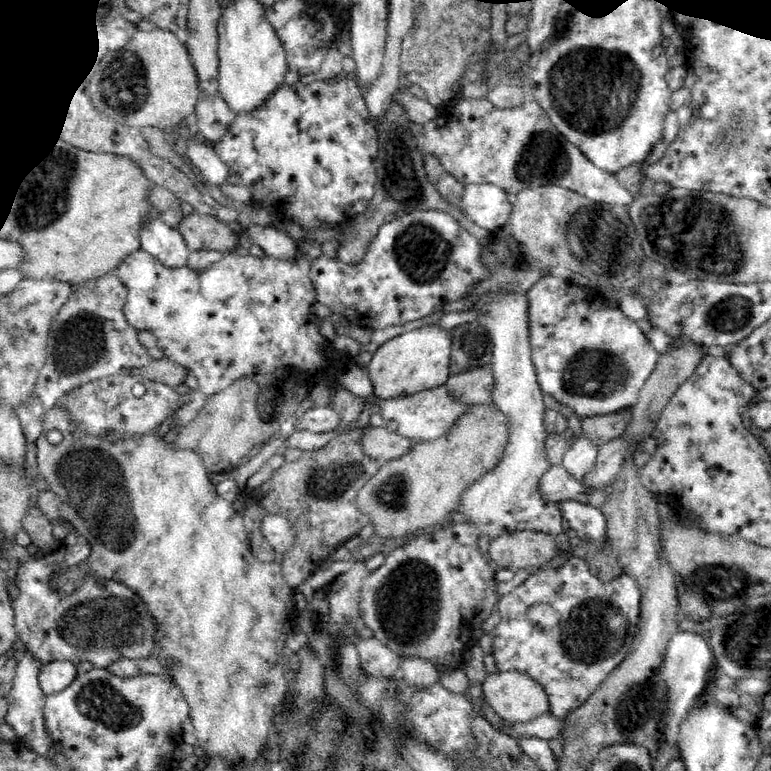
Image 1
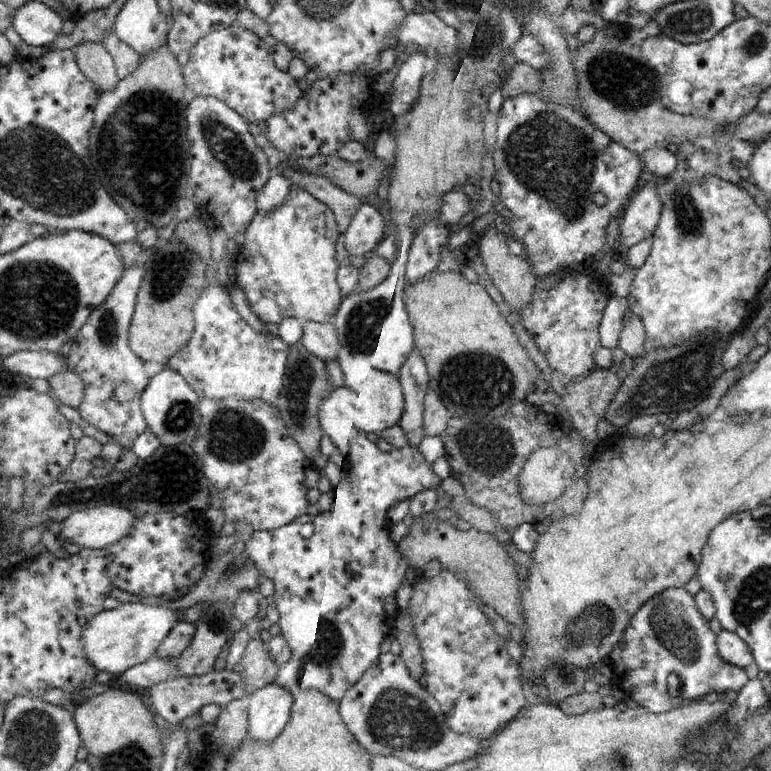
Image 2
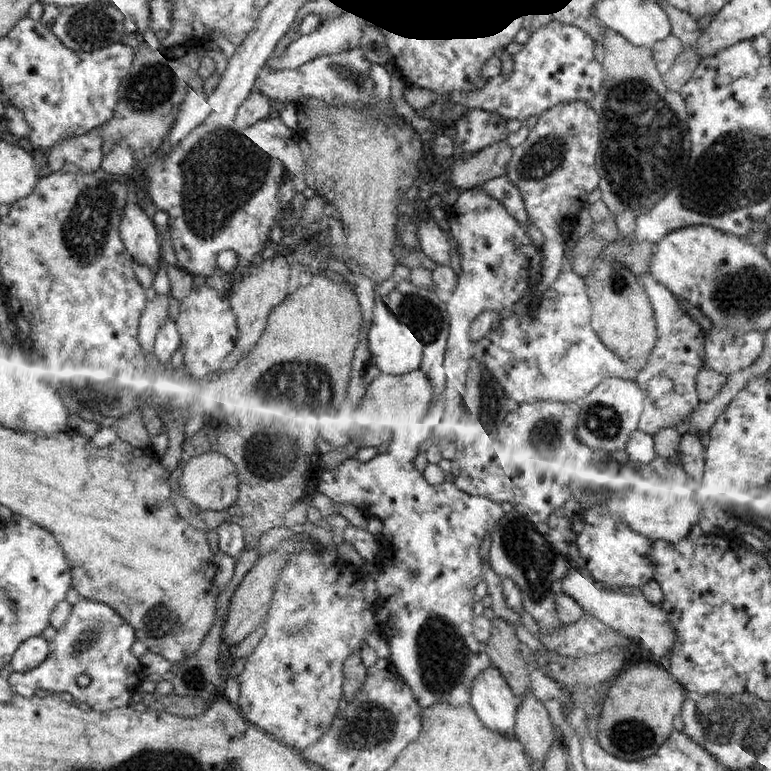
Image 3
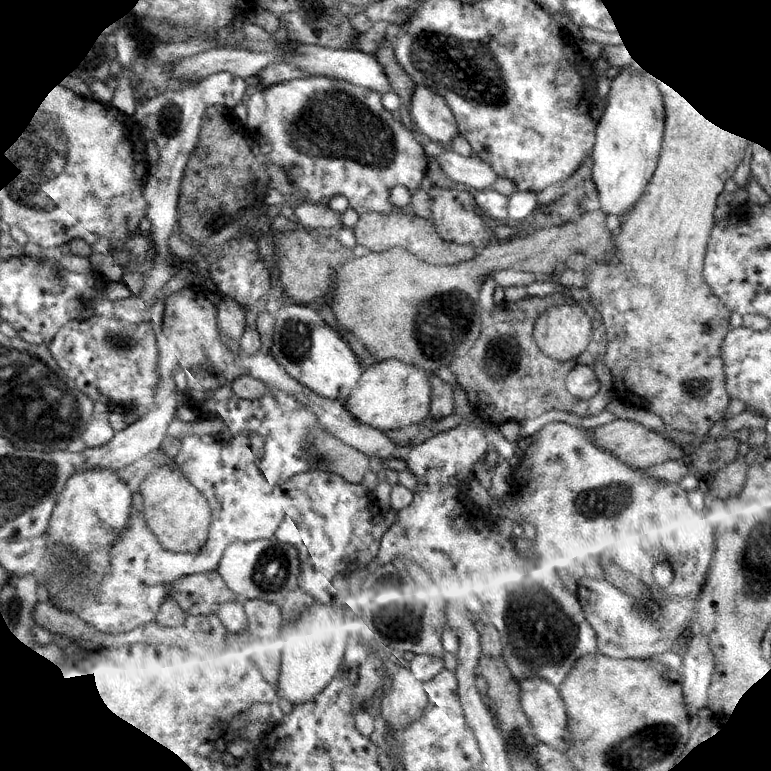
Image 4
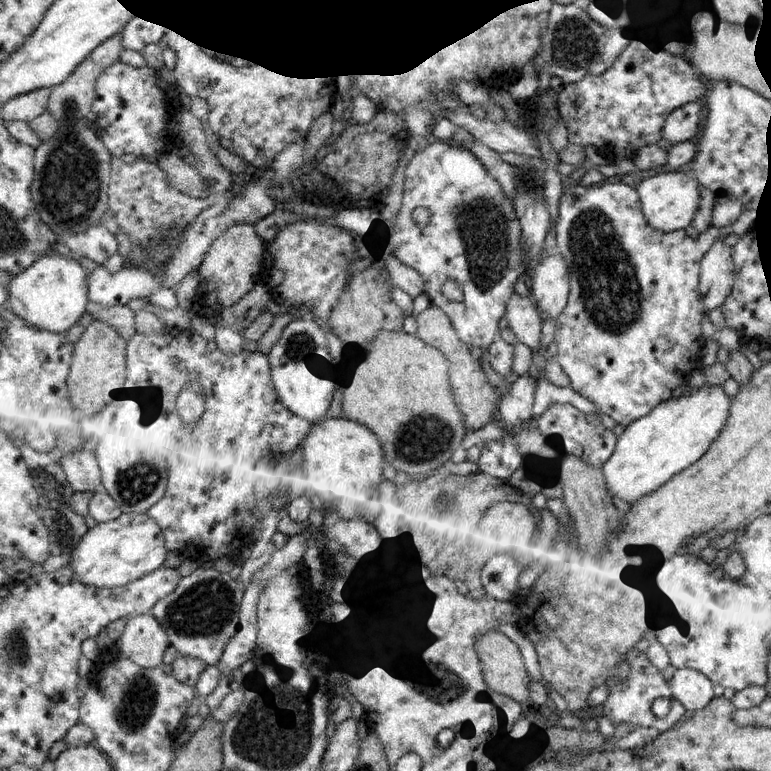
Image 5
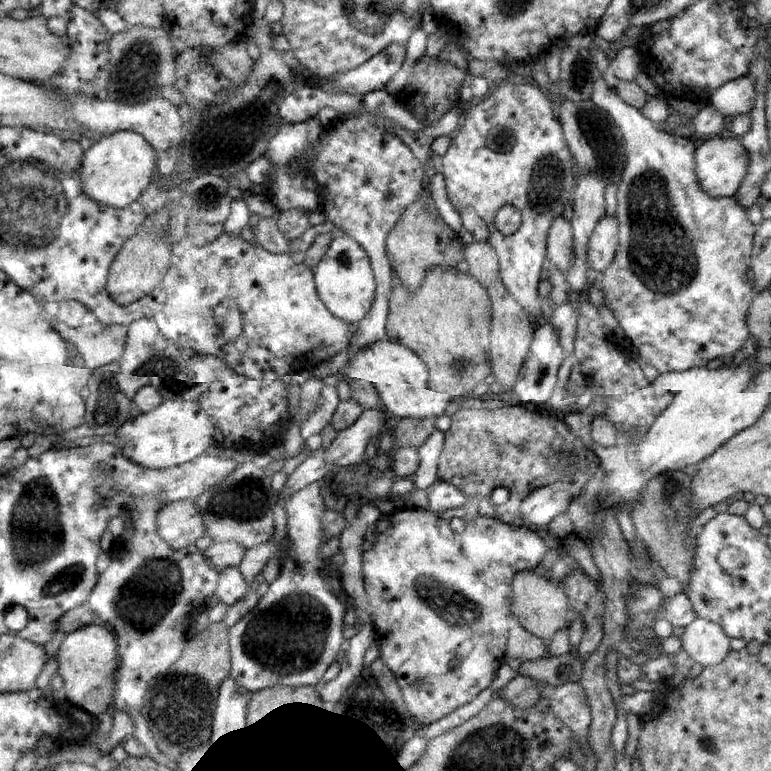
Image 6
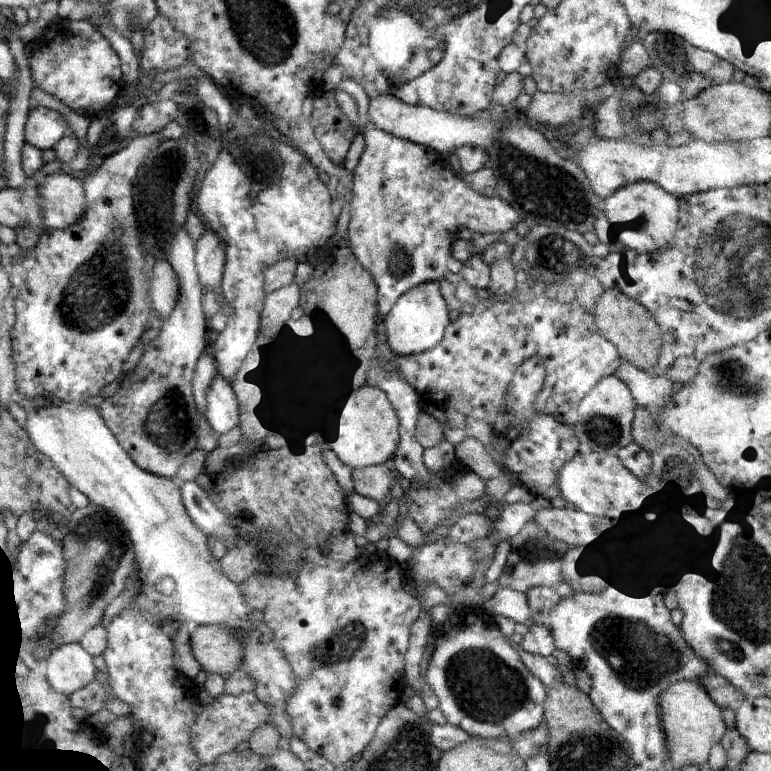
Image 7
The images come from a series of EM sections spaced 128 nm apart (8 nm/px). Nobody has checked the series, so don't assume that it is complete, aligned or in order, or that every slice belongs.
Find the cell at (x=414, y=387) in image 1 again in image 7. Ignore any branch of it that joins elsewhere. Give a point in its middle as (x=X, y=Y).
(x=362, y=430)

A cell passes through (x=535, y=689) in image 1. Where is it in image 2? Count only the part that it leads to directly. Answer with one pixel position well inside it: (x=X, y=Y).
(x=641, y=221)

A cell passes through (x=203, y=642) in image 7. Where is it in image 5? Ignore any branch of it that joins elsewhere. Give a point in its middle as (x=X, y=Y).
(x=506, y=673)

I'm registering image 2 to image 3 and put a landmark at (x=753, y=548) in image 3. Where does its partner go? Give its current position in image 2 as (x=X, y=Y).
(x=16, y=554)

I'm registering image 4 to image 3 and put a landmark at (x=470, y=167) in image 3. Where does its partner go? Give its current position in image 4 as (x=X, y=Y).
(x=154, y=271)

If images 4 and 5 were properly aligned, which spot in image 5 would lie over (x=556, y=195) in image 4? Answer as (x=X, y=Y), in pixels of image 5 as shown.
(x=591, y=419)

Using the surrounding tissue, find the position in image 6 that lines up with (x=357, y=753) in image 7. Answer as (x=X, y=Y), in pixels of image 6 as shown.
(x=409, y=711)

